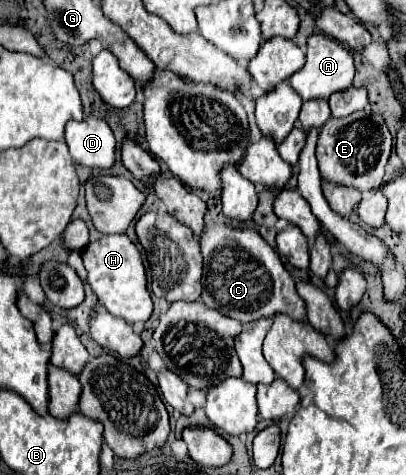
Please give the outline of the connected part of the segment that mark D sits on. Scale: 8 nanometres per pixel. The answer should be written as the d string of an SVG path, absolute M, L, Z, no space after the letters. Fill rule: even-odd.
M85 118L81 122L71 120L65 126L65 140L69 146L69 152L75 162L89 166L89 168L111 168L115 162L115 136L109 128L109 124L101 118Z

